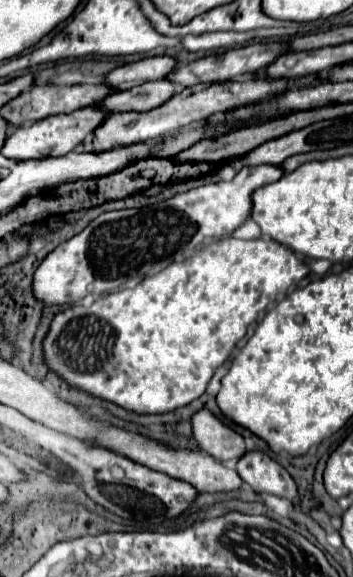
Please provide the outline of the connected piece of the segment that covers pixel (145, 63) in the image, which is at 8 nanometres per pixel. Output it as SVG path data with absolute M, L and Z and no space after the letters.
M155 56L155 58L145 58L133 64L125 64L121 68L115 68L109 72L103 80L105 86L115 88L115 90L129 90L133 86L141 86L149 80L161 80L169 70L173 70L177 62L167 56Z

